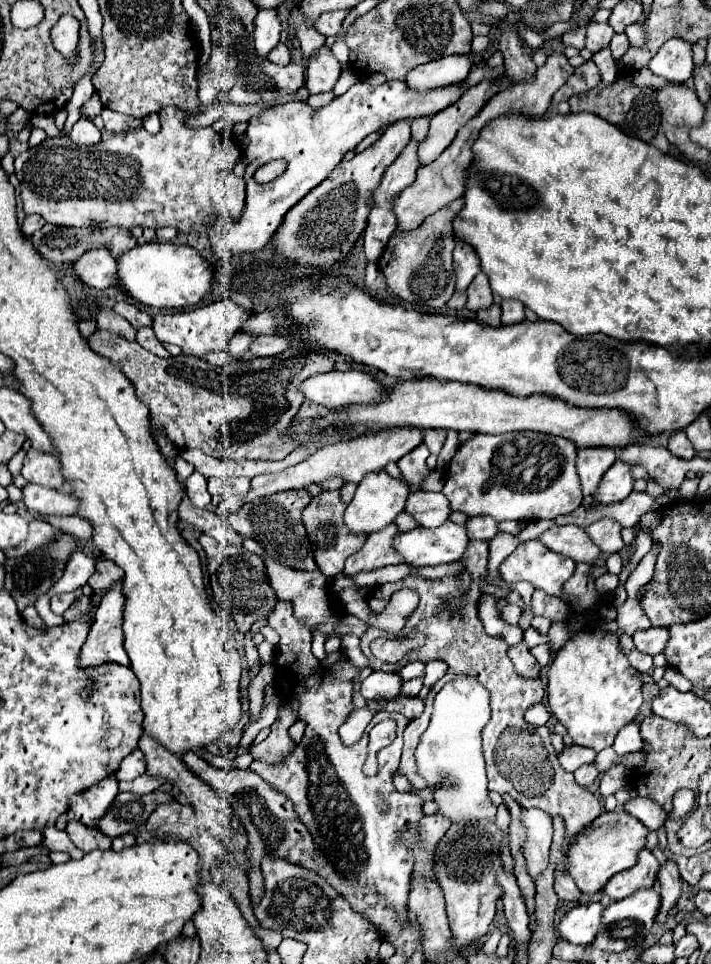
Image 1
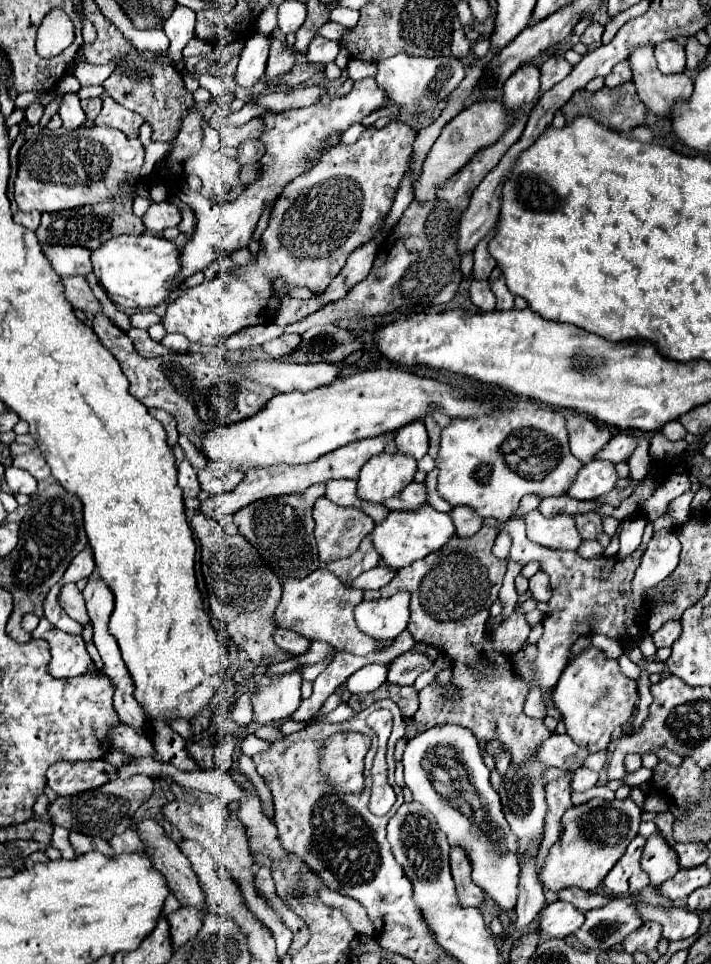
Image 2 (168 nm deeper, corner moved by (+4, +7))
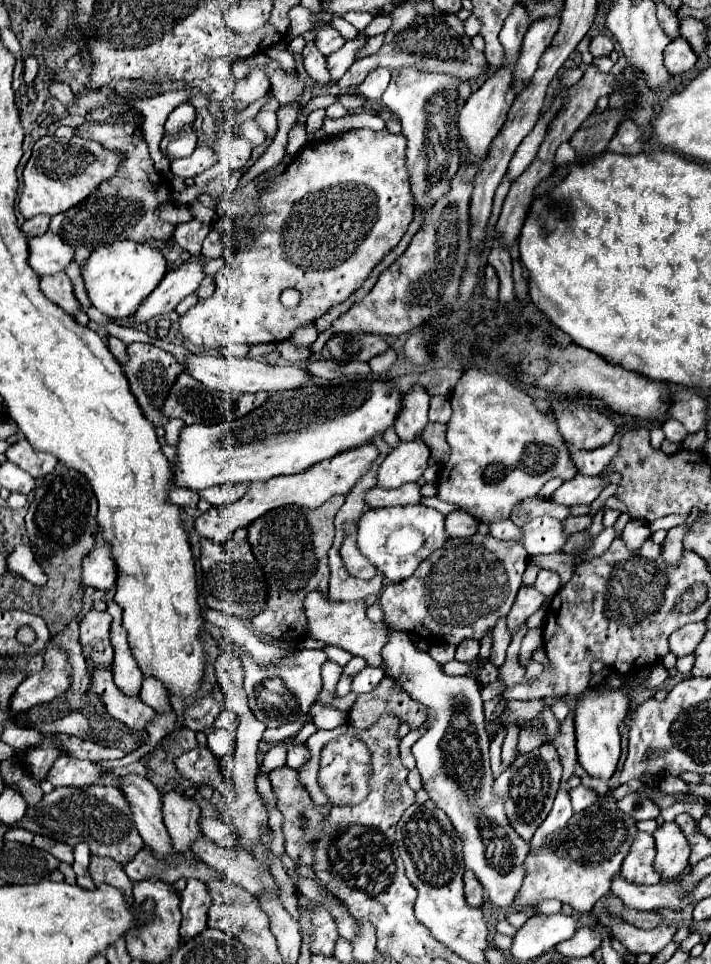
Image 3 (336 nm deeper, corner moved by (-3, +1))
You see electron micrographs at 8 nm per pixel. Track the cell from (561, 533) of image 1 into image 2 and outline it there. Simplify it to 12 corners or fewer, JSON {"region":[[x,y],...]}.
{"region":[[525,515],[529,541],[577,551],[581,537],[571,515]]}

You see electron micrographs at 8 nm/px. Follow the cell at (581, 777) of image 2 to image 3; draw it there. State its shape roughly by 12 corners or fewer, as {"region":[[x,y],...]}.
{"region":[[578,785],[570,791],[572,807],[578,811],[590,807],[598,793]]}

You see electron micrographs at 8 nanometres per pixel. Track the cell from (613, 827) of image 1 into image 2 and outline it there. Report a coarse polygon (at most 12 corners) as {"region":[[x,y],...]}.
{"region":[[631,799],[563,813],[539,871],[553,893],[595,891],[637,835]]}

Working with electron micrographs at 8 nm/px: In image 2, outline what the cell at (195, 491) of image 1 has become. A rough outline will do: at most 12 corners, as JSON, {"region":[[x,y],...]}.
{"region":[[187,459],[179,463],[179,487],[185,499],[201,491],[197,473]]}

